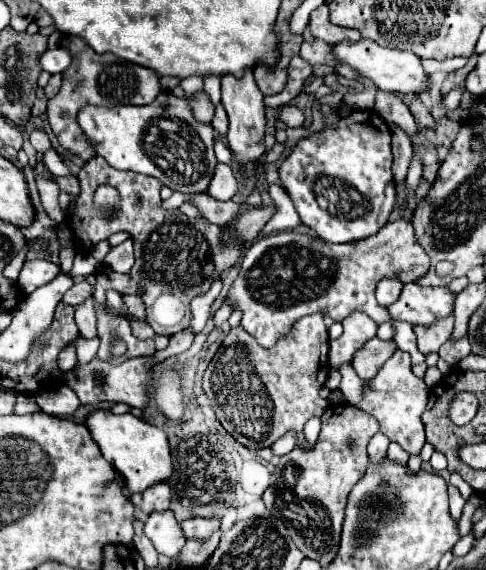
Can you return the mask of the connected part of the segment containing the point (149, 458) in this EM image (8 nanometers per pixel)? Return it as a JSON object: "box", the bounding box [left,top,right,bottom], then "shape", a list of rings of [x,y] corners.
{"box":[87,410,173,494],"shape":[[[101,410],[89,416],[87,426],[107,462],[113,464],[113,468],[125,478],[125,486],[131,494],[145,492],[149,486],[157,482],[167,482],[171,478],[173,462],[171,462],[167,434],[161,428],[143,422],[133,414],[115,416],[111,412],[101,412]]]}

